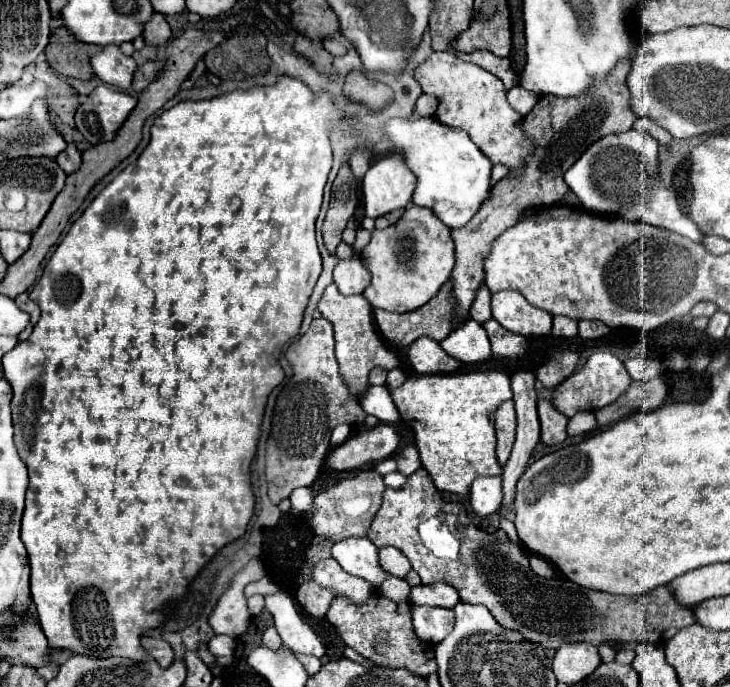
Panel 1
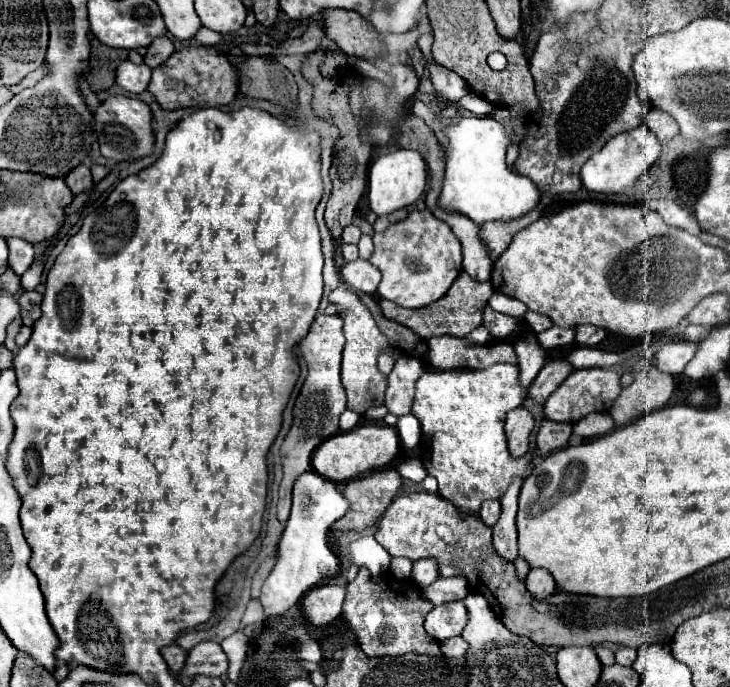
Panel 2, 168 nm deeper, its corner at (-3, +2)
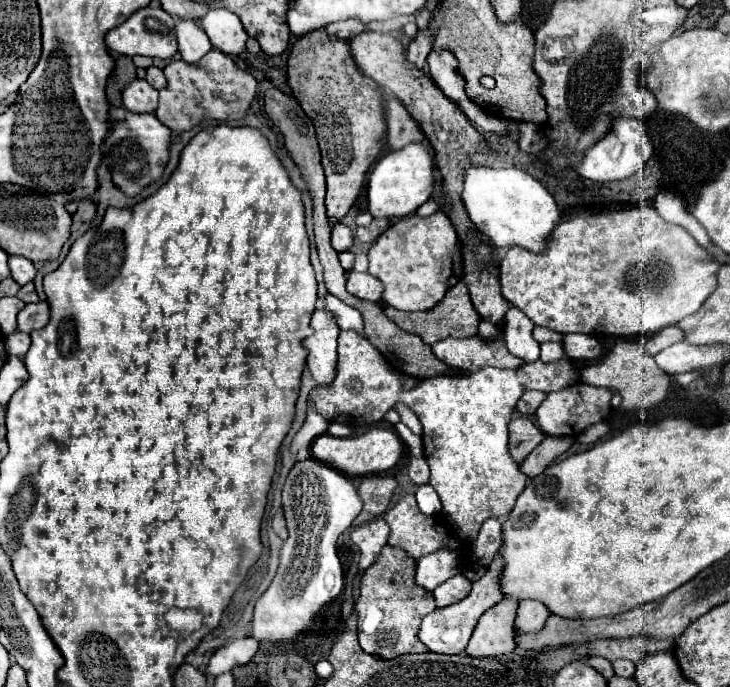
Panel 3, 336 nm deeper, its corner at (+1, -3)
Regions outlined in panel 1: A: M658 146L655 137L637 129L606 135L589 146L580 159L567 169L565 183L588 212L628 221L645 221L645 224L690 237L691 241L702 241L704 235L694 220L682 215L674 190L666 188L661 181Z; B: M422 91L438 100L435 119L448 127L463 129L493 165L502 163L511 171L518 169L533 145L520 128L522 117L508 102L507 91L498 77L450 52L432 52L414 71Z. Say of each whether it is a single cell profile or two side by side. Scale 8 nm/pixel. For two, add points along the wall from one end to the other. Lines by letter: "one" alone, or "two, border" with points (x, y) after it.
A: one
B: one

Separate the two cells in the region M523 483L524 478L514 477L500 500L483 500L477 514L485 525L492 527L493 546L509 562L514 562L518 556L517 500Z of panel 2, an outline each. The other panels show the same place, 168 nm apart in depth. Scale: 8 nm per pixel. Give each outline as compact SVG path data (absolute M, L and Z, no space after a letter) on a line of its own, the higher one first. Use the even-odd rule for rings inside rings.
M514 477L507 490L500 497L501 512L499 519L492 527L492 543L497 553L509 562L514 562L518 556L517 511L520 489L524 478Z
M492 498L483 500L477 515L480 517L481 521L485 523L485 525L488 525L488 527L493 527L495 526L495 522L499 519L500 512L500 500Z

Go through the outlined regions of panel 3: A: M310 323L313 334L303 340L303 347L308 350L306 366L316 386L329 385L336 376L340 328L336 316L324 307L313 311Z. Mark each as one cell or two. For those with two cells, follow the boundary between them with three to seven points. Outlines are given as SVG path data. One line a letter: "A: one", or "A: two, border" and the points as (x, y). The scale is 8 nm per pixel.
A: one

